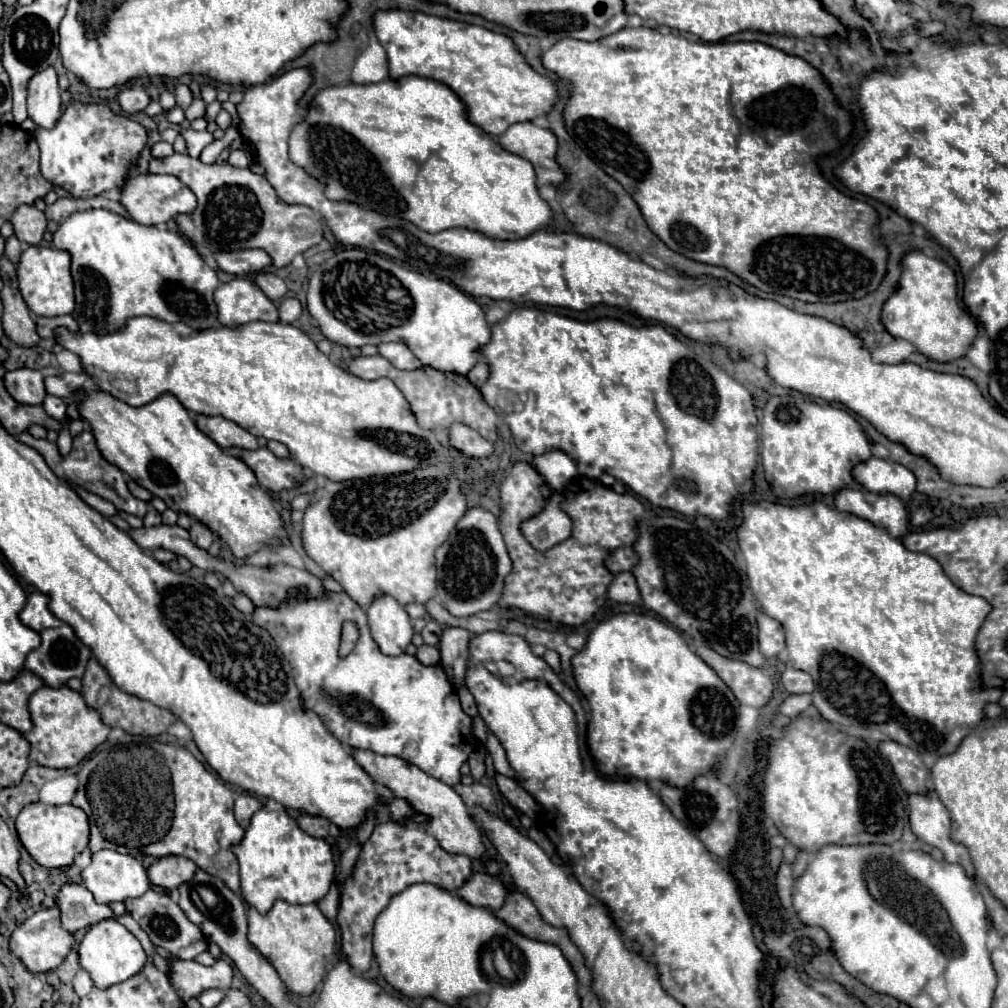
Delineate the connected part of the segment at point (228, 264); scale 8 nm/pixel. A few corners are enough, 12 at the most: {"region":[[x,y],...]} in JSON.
{"region":[[259,249],[217,251],[215,263],[233,275],[251,275],[271,257]]}

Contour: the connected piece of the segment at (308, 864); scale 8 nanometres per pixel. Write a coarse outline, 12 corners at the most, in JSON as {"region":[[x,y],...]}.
{"region":[[259,809],[239,845],[241,895],[317,903],[333,883],[331,845],[285,809]]}

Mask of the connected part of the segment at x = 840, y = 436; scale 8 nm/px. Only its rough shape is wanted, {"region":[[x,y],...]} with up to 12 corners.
{"region":[[769,397],[765,479],[831,495],[871,457],[843,409]]}

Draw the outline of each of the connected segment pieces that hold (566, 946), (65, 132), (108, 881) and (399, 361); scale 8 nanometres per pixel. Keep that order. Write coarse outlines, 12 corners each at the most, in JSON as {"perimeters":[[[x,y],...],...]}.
{"perimeters":[[[509,891],[497,911],[525,937],[557,945],[591,987],[591,971],[567,929],[545,923],[523,893]],[[105,103],[35,129],[41,175],[73,197],[121,191],[147,129]],[[93,853],[81,871],[97,903],[141,897],[151,887],[135,857]],[[381,343],[379,355],[397,369],[419,369],[405,343]]]}

